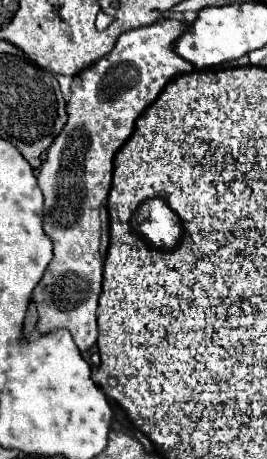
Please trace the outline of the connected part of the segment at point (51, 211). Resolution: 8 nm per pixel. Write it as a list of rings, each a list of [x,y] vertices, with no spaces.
[[[158,20],[150,26],[142,26],[136,30],[124,32],[114,50],[98,60],[92,68],[76,74],[72,80],[72,98],[66,106],[68,122],[60,136],[50,146],[46,160],[40,168],[38,184],[44,192],[44,230],[54,242],[54,258],[48,264],[40,284],[34,288],[32,300],[38,308],[38,330],[42,334],[66,328],[78,350],[86,352],[98,338],[96,326],[96,308],[98,308],[98,294],[102,290],[104,258],[98,252],[102,226],[100,226],[100,206],[108,198],[108,190],[112,186],[112,170],[114,170],[114,156],[120,146],[130,138],[134,130],[136,118],[158,98],[164,86],[178,74],[192,72],[194,66],[188,60],[180,58],[174,52],[176,40],[188,30],[184,22],[178,20]]]

